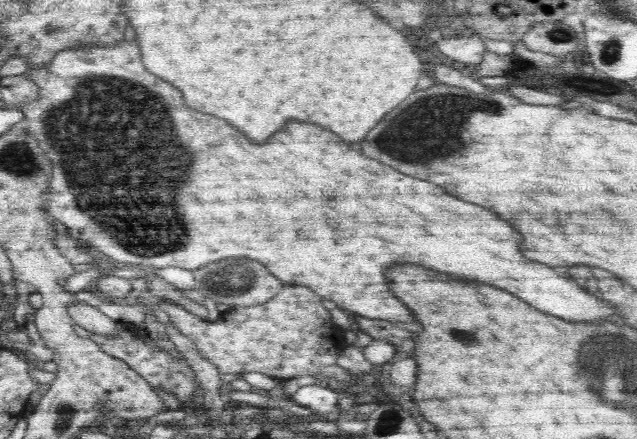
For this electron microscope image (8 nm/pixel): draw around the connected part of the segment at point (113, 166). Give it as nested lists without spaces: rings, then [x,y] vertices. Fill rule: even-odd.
[[[122,43],[114,49],[108,49],[108,47],[94,49],[92,47],[92,49],[82,49],[82,51],[62,51],[62,53],[56,55],[56,58],[53,58],[50,64],[38,70],[36,68],[28,69],[24,75],[29,75],[40,87],[41,97],[36,102],[24,103],[20,107],[25,119],[19,126],[25,129],[29,135],[30,133],[36,135],[36,139],[44,147],[46,155],[54,161],[54,181],[50,181],[49,193],[45,196],[47,197],[47,203],[44,209],[54,216],[54,220],[58,219],[60,223],[66,225],[67,233],[78,241],[80,246],[93,247],[110,259],[115,260],[120,266],[144,265],[156,269],[180,267],[194,271],[203,265],[220,261],[220,259],[228,259],[228,257],[250,257],[250,259],[256,259],[256,261],[264,263],[272,271],[272,275],[276,275],[280,281],[284,281],[284,284],[306,285],[314,293],[318,293],[320,297],[332,299],[334,303],[340,305],[340,308],[344,307],[344,311],[350,309],[350,311],[370,319],[392,319],[392,321],[414,323],[416,321],[414,315],[408,311],[406,305],[402,305],[400,299],[396,299],[390,293],[386,279],[382,279],[382,273],[384,273],[386,267],[390,267],[394,263],[410,263],[410,265],[420,265],[420,267],[434,269],[434,271],[440,271],[440,273],[452,273],[452,275],[458,275],[458,277],[468,279],[468,281],[488,283],[492,287],[510,291],[516,297],[520,297],[522,301],[528,301],[538,311],[550,313],[550,315],[566,319],[566,321],[588,323],[588,325],[599,325],[598,321],[612,321],[613,323],[621,321],[621,317],[617,315],[610,302],[590,294],[590,292],[580,287],[580,284],[576,283],[574,279],[558,275],[552,267],[546,267],[542,263],[534,263],[534,261],[526,259],[520,253],[522,235],[516,229],[512,229],[506,221],[498,219],[492,211],[486,211],[486,209],[476,207],[472,203],[464,203],[464,201],[444,193],[434,183],[428,183],[428,181],[422,181],[422,179],[412,179],[408,175],[398,173],[396,169],[392,169],[388,165],[382,165],[374,159],[368,159],[360,151],[354,151],[346,141],[342,141],[332,131],[324,131],[324,129],[320,129],[316,125],[310,125],[310,123],[290,123],[288,127],[284,127],[284,131],[276,133],[274,139],[270,139],[270,143],[254,145],[240,131],[236,131],[234,127],[230,127],[222,119],[190,111],[182,103],[182,93],[176,91],[176,87],[172,87],[170,83],[166,83],[160,77],[146,71],[146,67],[142,65],[142,59],[140,59],[138,43]],[[172,157],[206,157],[206,159],[172,159]],[[360,203],[362,203],[362,217],[356,219],[356,211],[358,211]]]

